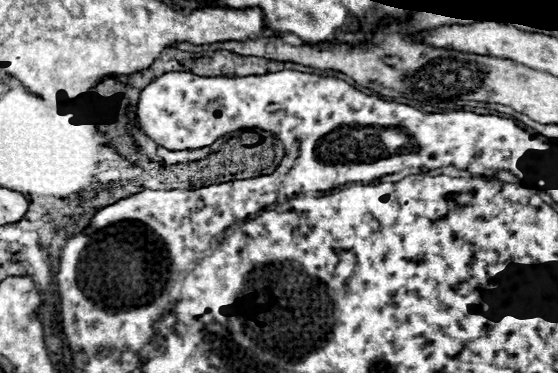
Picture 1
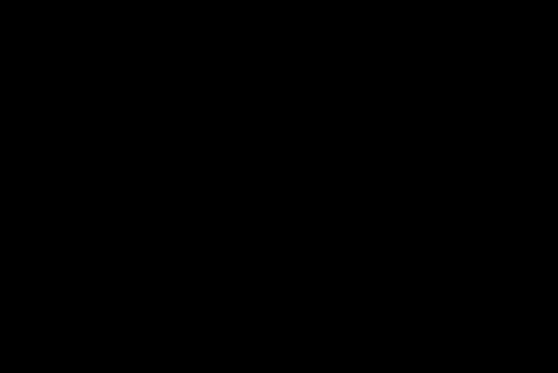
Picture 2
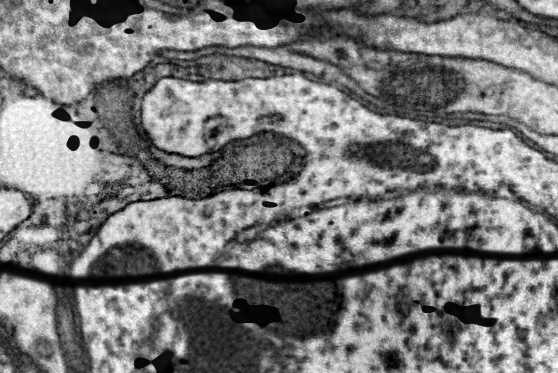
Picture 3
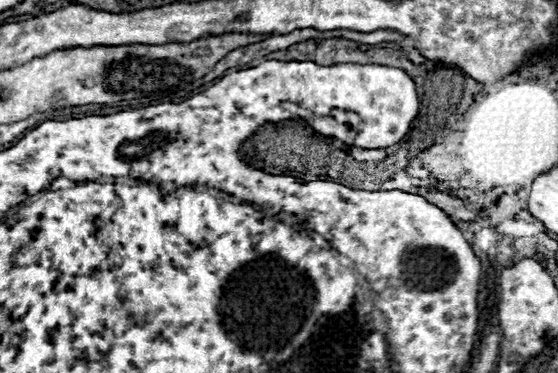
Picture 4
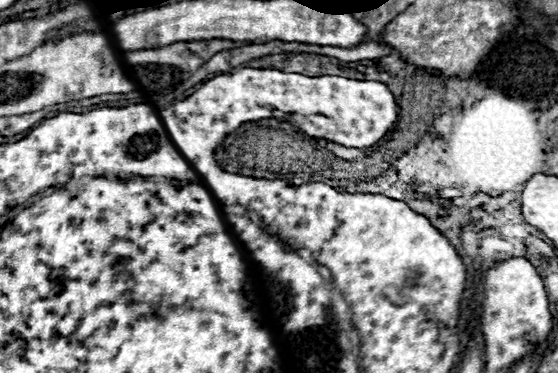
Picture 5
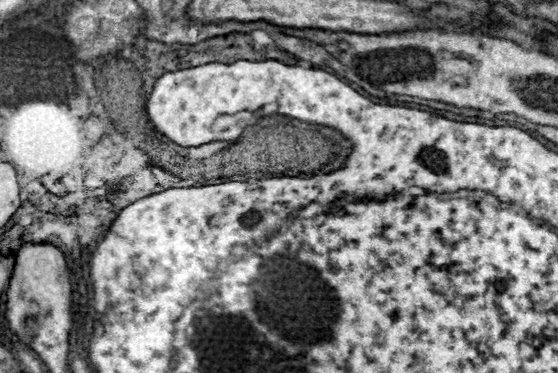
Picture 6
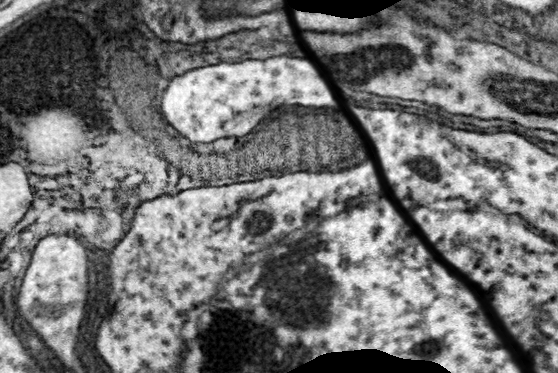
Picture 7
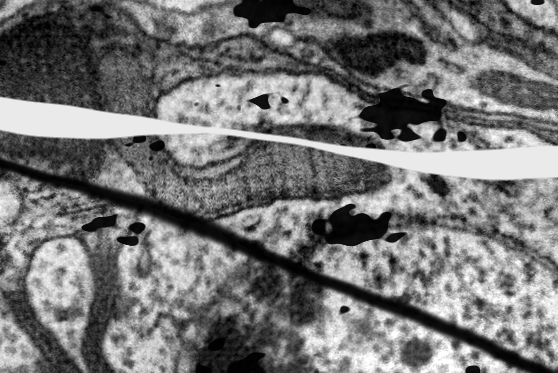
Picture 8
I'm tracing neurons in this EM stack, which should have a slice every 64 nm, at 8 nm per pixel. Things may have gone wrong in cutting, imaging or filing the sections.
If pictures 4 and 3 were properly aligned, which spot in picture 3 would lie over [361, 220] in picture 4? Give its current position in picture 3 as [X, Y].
[192, 230]

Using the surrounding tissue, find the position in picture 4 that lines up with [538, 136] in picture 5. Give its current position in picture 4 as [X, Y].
[556, 122]

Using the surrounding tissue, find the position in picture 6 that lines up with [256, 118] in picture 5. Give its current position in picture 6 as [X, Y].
[290, 115]

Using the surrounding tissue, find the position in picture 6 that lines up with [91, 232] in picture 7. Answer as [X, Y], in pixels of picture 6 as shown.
[76, 234]

